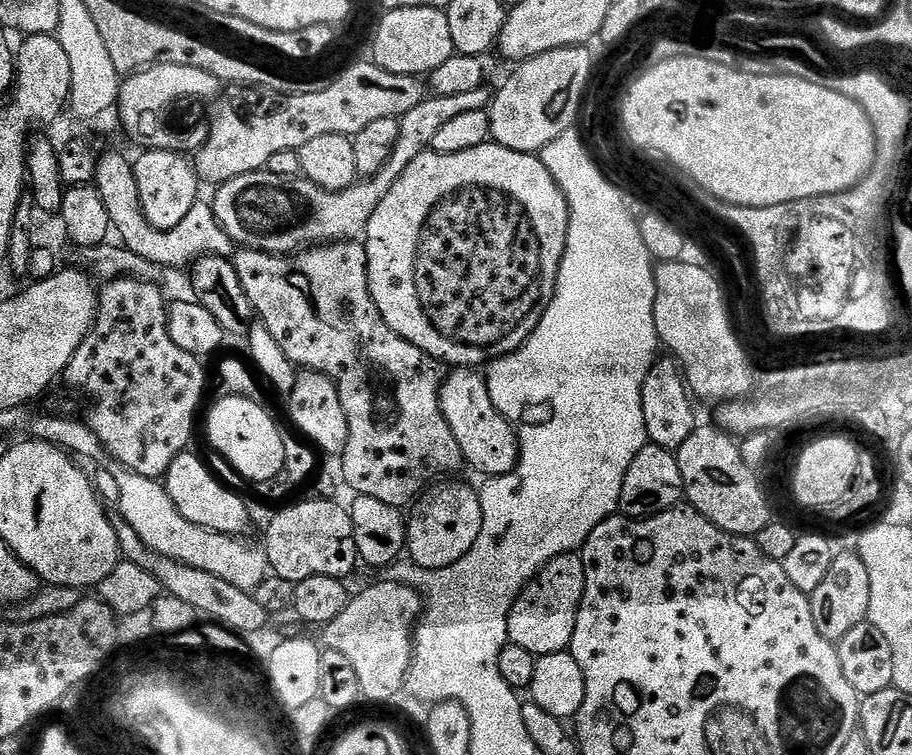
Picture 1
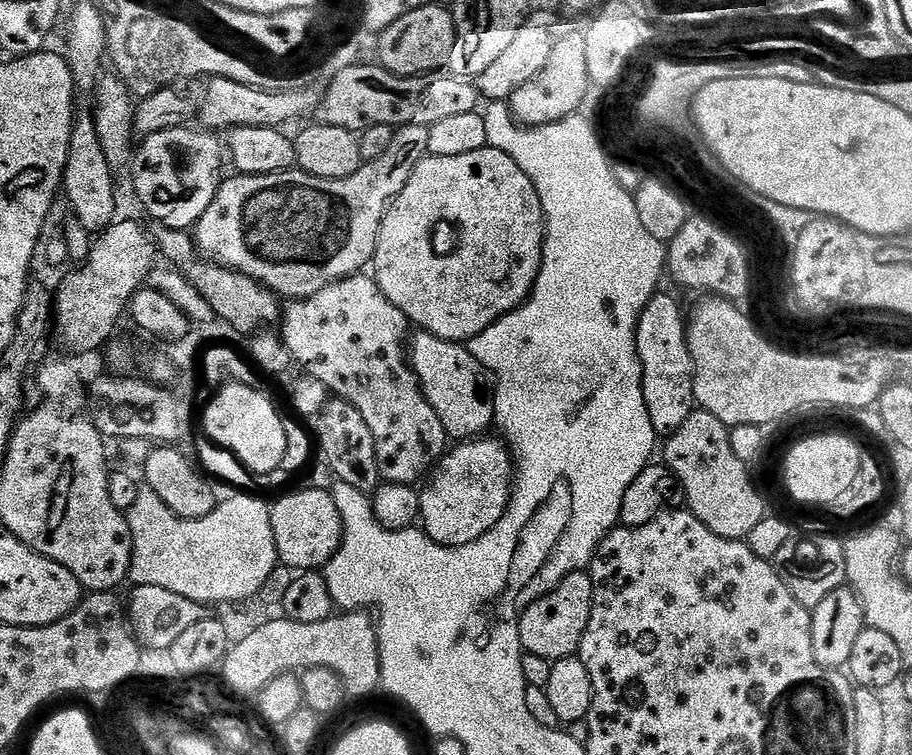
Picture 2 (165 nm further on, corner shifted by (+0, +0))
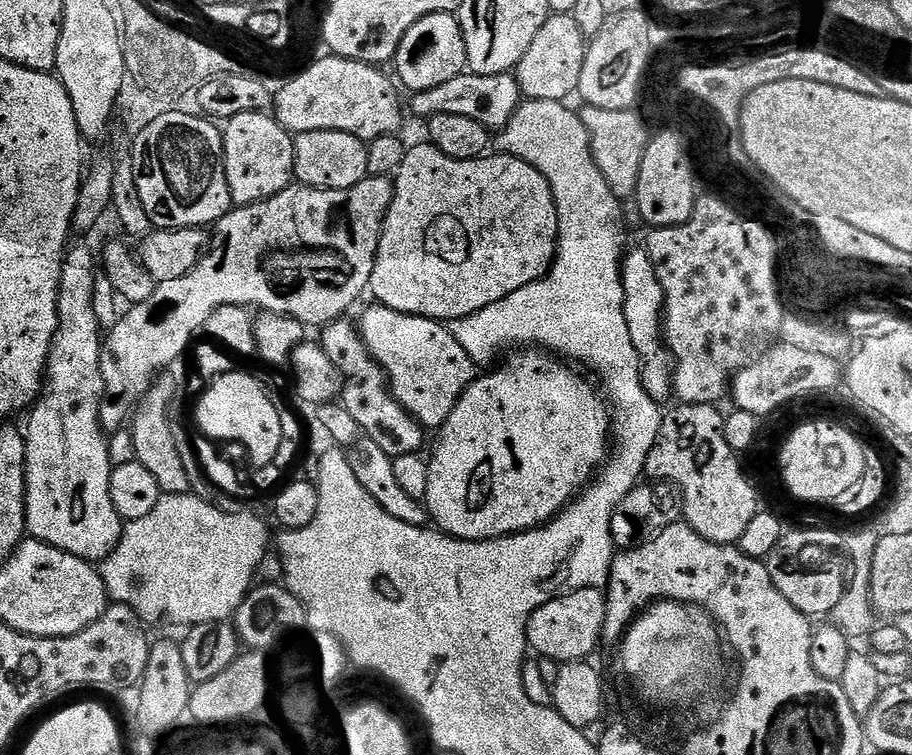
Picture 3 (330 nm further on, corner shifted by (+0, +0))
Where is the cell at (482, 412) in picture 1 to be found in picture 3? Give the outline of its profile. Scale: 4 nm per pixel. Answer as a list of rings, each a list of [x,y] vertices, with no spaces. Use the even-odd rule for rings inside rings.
[[[371,306],[358,319],[360,337],[369,354],[379,362],[392,390],[392,397],[425,429],[439,430],[450,418],[460,395],[477,379],[478,365],[458,346],[451,327],[439,320]]]

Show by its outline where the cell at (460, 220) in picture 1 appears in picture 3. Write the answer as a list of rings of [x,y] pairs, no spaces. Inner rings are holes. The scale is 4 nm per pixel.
[[[425,142],[417,148],[408,148],[402,166],[394,173],[392,201],[388,212],[384,215],[384,228],[380,232],[380,245],[372,271],[370,296],[377,305],[389,308],[402,314],[421,316],[441,322],[451,322],[458,318],[466,318],[502,298],[506,294],[514,294],[514,290],[522,290],[522,286],[530,286],[535,280],[541,280],[552,268],[556,258],[556,239],[558,238],[558,210],[550,182],[533,166],[530,161],[520,160],[517,156],[507,154],[485,154],[475,159],[457,160],[431,143]]]

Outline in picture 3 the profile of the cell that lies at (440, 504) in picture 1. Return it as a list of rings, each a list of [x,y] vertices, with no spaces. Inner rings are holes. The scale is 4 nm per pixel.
[[[520,350],[509,355],[504,365],[497,372],[488,372],[472,381],[466,391],[460,395],[460,401],[454,406],[450,418],[439,429],[436,440],[436,449],[428,460],[428,494],[426,497],[426,511],[431,523],[444,535],[454,540],[468,540],[479,542],[481,540],[498,540],[502,536],[515,536],[519,533],[539,528],[556,519],[573,500],[581,495],[590,481],[604,467],[610,456],[610,433],[612,422],[610,408],[605,397],[598,391],[595,383],[588,384],[587,375],[579,376],[571,363],[565,362],[561,357],[543,350]]]

